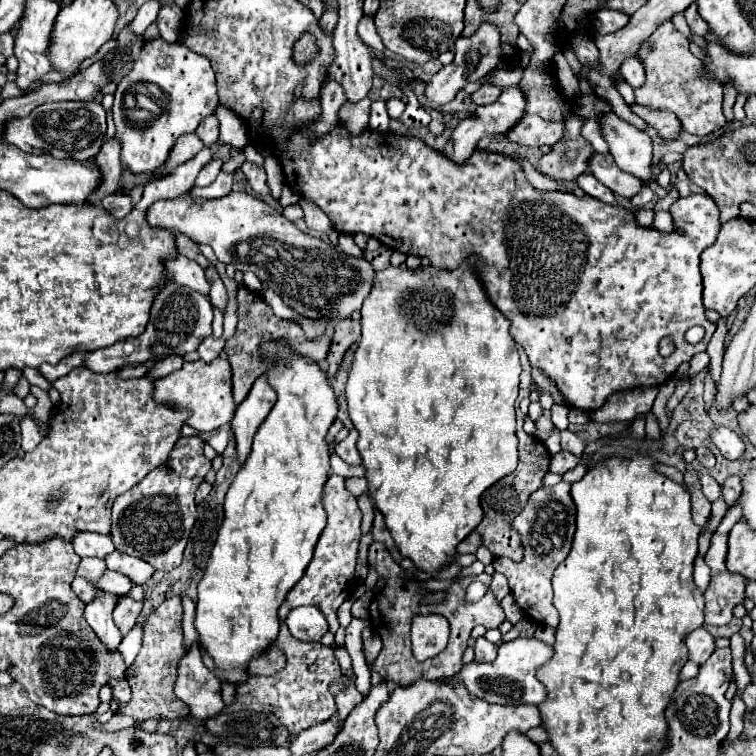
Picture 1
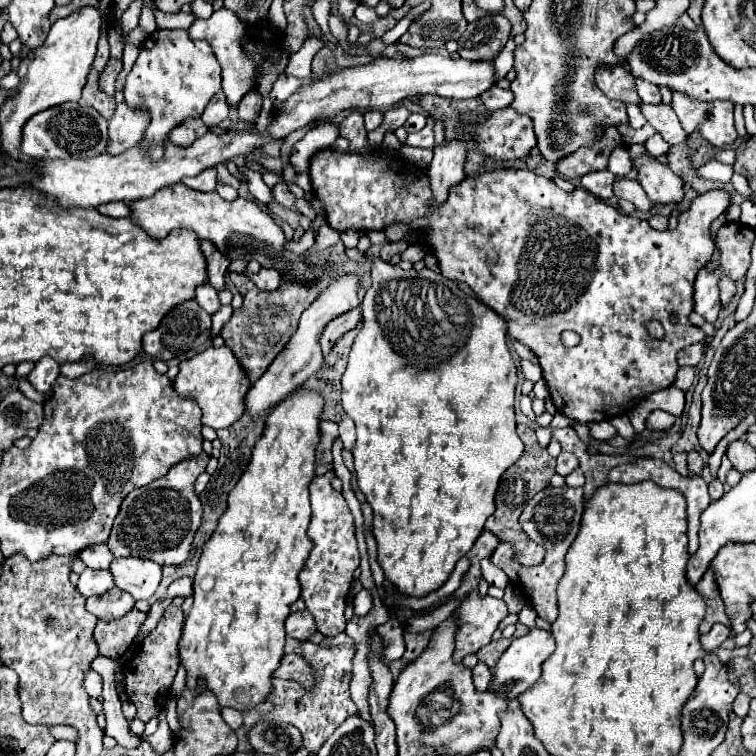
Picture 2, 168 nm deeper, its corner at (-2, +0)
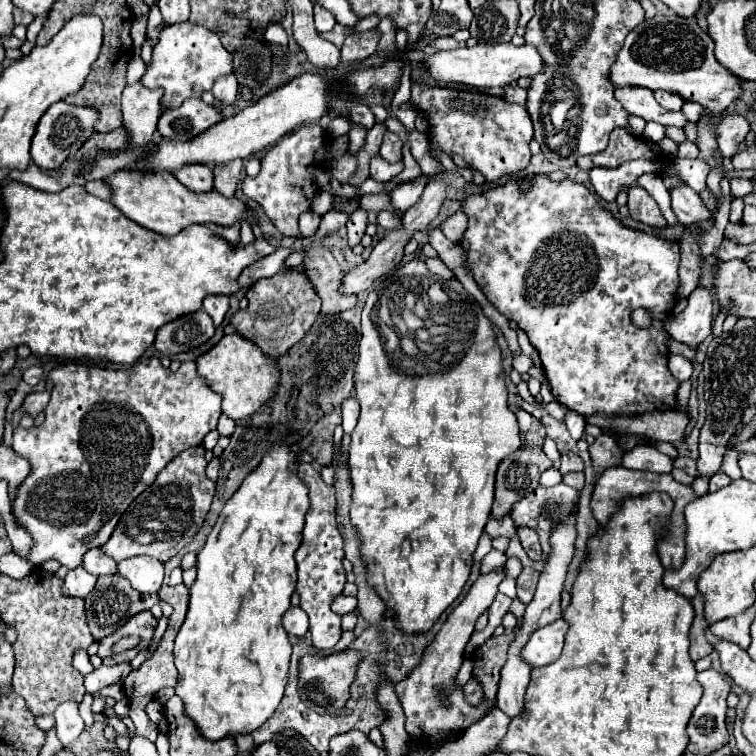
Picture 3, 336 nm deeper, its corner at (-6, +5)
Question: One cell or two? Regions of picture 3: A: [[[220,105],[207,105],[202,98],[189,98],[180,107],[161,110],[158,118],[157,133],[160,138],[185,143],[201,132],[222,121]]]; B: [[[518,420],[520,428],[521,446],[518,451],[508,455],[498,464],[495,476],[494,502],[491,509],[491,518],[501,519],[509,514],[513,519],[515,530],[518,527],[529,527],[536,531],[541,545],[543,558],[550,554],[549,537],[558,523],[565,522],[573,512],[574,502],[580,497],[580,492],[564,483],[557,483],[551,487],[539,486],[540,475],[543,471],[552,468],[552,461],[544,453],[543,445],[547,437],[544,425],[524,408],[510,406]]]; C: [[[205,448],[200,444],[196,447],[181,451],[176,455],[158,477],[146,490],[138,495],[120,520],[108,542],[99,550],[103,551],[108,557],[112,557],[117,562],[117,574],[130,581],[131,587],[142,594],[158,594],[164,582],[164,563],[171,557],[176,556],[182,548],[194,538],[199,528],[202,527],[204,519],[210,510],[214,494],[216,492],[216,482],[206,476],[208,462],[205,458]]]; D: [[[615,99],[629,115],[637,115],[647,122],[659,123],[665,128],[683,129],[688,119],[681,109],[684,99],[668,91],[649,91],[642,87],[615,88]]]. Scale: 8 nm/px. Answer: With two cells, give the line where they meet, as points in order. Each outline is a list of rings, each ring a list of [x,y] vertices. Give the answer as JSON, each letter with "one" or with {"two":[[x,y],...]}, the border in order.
{"A":"one","B":{"two":[[538,486],[526,493],[511,508],[510,513]]},"C":{"two":[[117,562],[130,556],[146,554],[153,556],[163,563]]},"D":{"two":[[654,92],[655,99],[662,106],[672,111],[680,111]]}}

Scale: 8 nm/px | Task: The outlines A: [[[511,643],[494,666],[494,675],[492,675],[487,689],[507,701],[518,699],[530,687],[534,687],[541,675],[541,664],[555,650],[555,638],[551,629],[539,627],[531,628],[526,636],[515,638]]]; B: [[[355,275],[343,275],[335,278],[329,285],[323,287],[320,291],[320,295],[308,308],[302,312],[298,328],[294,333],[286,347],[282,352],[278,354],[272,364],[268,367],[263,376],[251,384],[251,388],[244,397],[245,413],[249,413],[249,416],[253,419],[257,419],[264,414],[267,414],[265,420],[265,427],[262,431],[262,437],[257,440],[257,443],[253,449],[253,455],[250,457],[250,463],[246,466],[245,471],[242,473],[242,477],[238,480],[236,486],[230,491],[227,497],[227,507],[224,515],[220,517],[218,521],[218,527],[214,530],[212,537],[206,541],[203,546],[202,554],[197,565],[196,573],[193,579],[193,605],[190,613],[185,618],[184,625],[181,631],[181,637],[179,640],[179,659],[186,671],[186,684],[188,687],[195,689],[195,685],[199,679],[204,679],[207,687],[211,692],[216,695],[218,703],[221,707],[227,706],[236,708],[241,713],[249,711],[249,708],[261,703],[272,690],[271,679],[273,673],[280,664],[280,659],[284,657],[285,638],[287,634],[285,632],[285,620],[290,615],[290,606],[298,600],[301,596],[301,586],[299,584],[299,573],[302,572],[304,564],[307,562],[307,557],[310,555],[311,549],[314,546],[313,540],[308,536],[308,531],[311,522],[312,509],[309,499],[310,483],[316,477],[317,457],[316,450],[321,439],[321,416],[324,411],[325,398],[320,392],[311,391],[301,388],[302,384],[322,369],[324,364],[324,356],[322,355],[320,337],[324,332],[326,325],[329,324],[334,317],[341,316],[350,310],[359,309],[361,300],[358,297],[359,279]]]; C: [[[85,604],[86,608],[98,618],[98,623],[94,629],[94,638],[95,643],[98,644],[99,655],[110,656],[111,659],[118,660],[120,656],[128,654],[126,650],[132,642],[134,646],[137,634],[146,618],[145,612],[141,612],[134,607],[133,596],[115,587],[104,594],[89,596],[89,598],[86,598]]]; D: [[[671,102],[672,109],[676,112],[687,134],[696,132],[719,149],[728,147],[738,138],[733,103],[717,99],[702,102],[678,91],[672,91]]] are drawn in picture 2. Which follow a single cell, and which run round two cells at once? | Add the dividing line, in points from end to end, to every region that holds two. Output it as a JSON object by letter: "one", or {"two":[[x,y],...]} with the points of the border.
{"A":"one","B":{"two":[[300,387],[298,386],[266,413]]},"C":{"two":[[133,607],[117,618],[98,619]]},"D":"one"}

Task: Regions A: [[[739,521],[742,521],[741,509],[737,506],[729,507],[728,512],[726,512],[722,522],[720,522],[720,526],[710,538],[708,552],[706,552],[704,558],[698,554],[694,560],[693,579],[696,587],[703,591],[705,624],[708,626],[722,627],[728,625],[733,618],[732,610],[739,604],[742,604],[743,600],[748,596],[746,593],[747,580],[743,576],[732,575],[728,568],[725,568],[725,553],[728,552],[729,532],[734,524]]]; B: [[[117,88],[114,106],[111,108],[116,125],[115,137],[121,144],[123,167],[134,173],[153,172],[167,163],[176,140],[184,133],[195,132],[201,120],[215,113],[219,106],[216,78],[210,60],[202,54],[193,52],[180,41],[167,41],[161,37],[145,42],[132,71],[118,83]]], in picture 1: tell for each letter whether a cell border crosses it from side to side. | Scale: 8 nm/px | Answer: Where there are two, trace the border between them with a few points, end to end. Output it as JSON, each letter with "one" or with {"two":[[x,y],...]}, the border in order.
{"A":{"two":[[704,558],[703,561],[709,571],[708,584],[704,591]]},"B":"one"}

